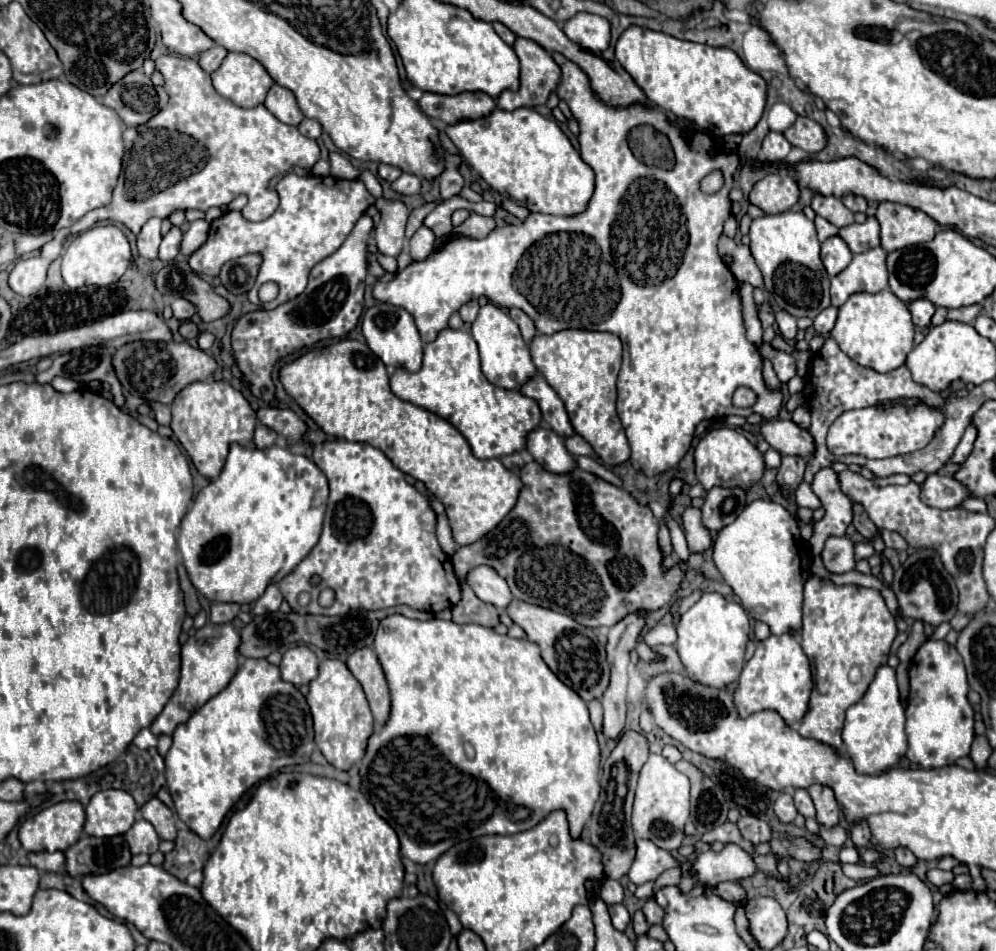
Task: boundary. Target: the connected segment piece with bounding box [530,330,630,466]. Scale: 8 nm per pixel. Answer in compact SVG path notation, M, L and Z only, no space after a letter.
M562 330L554 336L536 336L530 344L530 354L536 364L536 370L546 378L546 382L558 392L562 398L566 412L570 416L570 422L598 454L598 458L604 464L622 464L630 458L630 446L624 434L624 428L620 424L614 424L616 420L616 378L620 372L620 360L622 360L622 344L618 336L608 332L586 332L586 330Z

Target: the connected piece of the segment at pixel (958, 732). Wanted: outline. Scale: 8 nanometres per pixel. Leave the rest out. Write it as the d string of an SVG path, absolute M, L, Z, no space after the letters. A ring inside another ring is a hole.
M926 640L910 662L910 698L906 706L906 734L908 734L906 758L910 762L922 768L940 768L954 764L958 758L970 754L970 746L974 740L974 708L968 700L968 690L970 686L966 678L966 668L956 648L950 646L946 640Z

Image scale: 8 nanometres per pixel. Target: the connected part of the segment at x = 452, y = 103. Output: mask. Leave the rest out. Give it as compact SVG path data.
M424 92L418 106L430 118L456 124L458 120L474 120L486 116L494 108L494 100L484 92L460 92L456 96L444 96Z

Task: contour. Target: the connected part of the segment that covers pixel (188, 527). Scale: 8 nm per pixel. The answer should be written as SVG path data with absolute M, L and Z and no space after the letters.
M232 444L222 474L200 490L192 510L180 524L178 548L192 586L210 602L256 602L268 584L276 584L288 576L316 546L322 532L326 500L328 480L310 458L278 446L268 450L248 450Z

